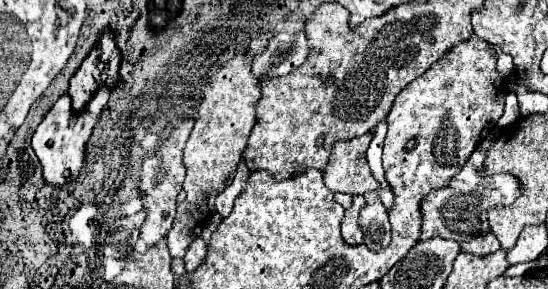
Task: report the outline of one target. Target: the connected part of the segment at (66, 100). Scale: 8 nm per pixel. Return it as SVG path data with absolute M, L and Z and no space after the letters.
M105 85L93 93L91 101L85 105L83 111L73 111L71 97L65 93L45 113L43 121L39 123L37 131L33 133L31 147L43 167L43 179L49 185L65 185L67 181L71 181L71 177L75 177L79 173L79 169L85 163L85 143L87 143L107 99L109 99L109 87Z

